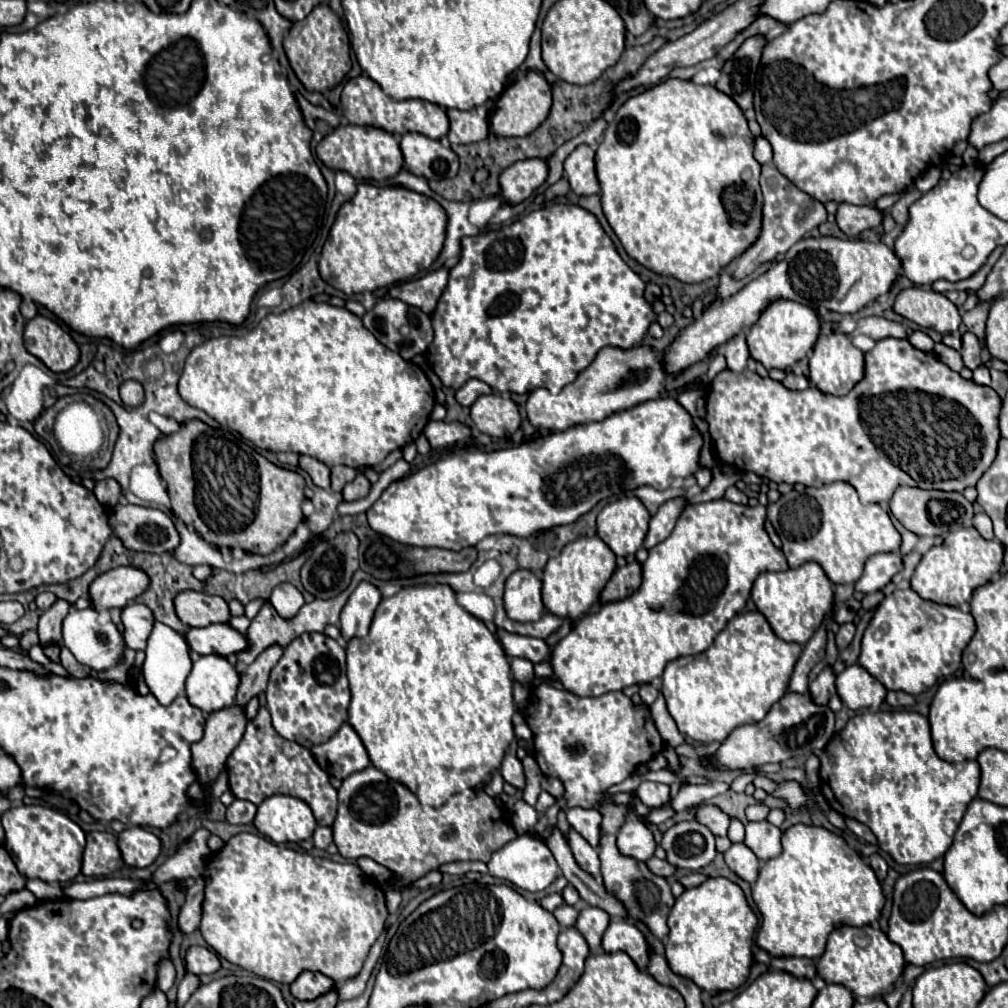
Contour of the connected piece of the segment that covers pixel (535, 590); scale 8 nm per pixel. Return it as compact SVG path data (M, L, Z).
M515 570L505 582L505 612L517 622L535 622L545 614L541 580L529 570Z

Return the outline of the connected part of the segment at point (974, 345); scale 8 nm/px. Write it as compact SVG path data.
M971 332L963 334L961 356L963 356L965 366L971 368L971 370L975 370L977 366L983 364L983 360L981 360L981 342L979 342L979 338L975 334L971 334Z

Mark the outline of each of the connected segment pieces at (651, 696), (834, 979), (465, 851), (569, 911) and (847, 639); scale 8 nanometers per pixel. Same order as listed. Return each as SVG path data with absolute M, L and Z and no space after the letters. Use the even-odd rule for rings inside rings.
M643 684L641 690L639 690L639 696L641 696L643 704L651 706L655 702L655 698L657 698L657 688L653 684Z
M841 926L829 934L825 954L817 960L817 974L829 984L841 984L849 988L855 996L875 998L891 992L905 968L905 958L901 948L887 938L885 932L871 926L853 928ZM861 938L866 942L861 942Z
M375 766L353 772L341 784L339 816L333 822L333 838L343 858L367 856L397 872L399 884L409 884L445 862L489 860L489 856L517 838L505 810L497 808L485 792L455 794L439 810L423 810L417 796L391 780Z
M563 904L563 906L559 906L553 914L555 914L555 918L557 918L557 922L559 922L561 926L569 928L569 926L575 926L577 916L579 916L579 910L573 908L573 906L569 906L569 904Z
M849 622L849 624L843 624L843 626L839 628L839 632L835 634L837 648L839 648L839 650L845 650L845 648L851 644L853 636L855 636L855 624L853 624L853 622Z

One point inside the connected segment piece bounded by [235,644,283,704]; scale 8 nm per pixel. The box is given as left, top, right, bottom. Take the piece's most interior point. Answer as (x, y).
(254, 678)

